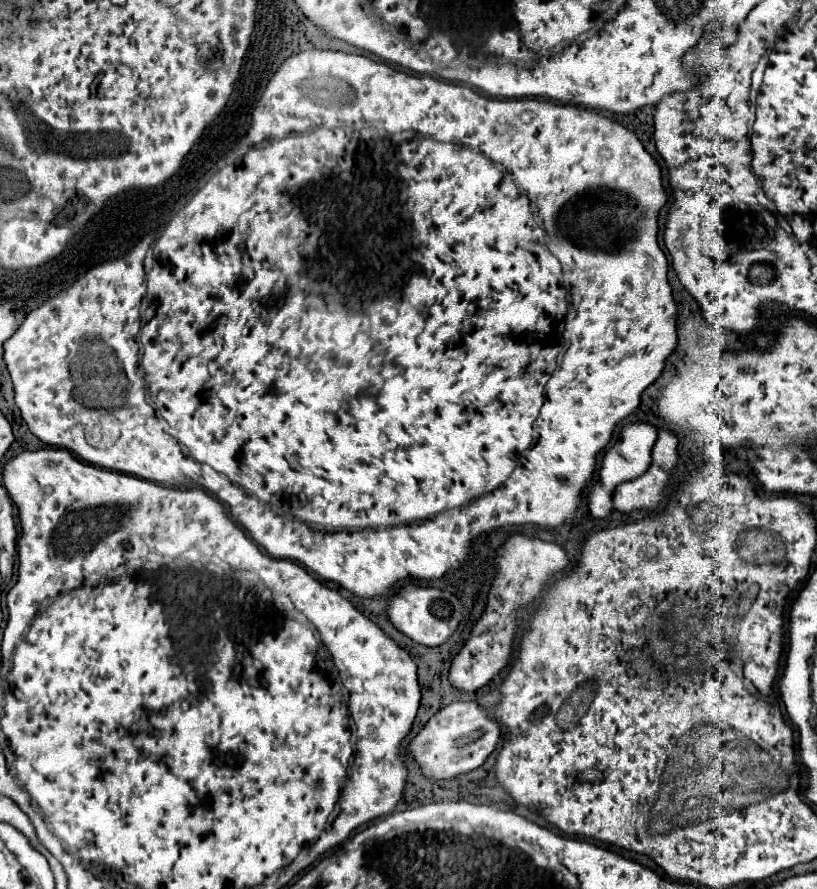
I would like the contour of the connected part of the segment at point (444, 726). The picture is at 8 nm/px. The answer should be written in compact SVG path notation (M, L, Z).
M452 702L428 720L420 734L408 746L412 758L420 764L428 778L454 778L458 774L470 774L480 768L496 750L500 742L500 724L476 702Z

